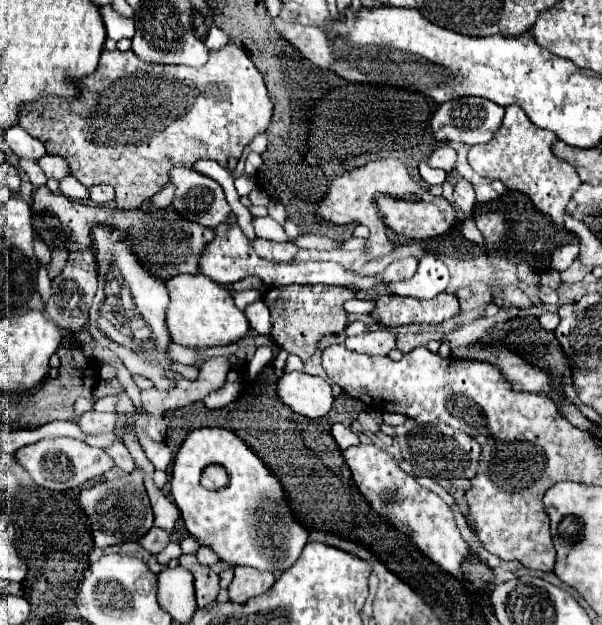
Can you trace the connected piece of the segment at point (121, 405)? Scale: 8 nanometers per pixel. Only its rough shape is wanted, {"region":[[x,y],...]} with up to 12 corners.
{"region":[[125,391],[117,393],[117,413],[132,423],[136,408]]}

